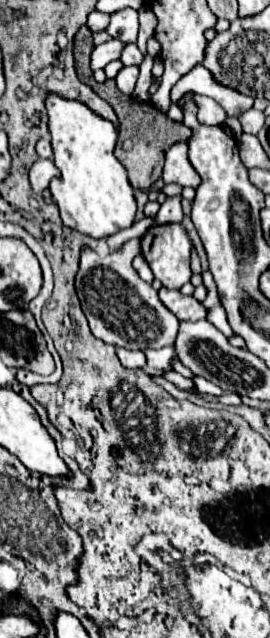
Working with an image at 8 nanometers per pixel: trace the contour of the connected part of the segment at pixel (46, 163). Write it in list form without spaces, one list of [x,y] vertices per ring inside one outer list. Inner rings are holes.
[[[46,158],[36,160],[34,166],[28,172],[28,180],[30,180],[30,186],[32,186],[34,194],[40,194],[42,190],[46,190],[50,180],[58,174],[60,174],[60,170],[56,168],[56,164],[52,160],[46,160]]]

